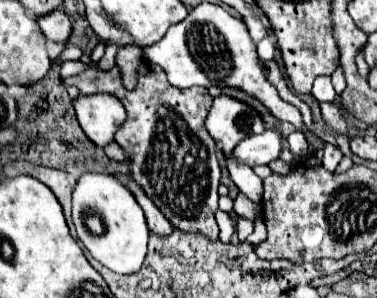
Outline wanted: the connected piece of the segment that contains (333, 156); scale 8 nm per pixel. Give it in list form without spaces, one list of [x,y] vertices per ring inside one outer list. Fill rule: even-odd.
[[[325,143],[325,147],[323,147],[323,167],[325,169],[335,171],[337,163],[341,161],[341,157],[343,157],[343,153],[341,153],[339,147],[335,147],[333,143]]]

